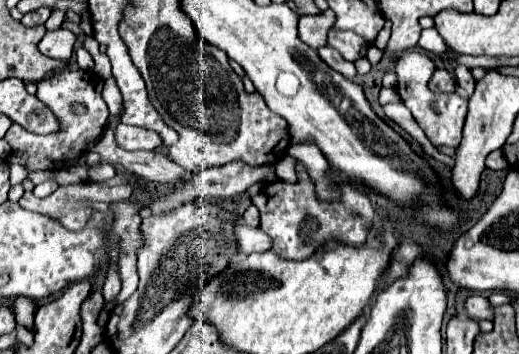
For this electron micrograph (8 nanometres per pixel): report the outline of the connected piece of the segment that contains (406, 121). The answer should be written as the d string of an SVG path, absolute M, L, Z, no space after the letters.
M386 104L384 106L384 114L386 114L386 118L390 118L394 124L398 124L402 130L406 130L420 146L422 146L422 150L428 154L428 156L432 156L432 158L436 158L438 162L442 162L442 164L446 164L446 166L454 166L454 158L450 158L450 156L444 156L444 154L440 154L438 150L436 150L436 146L426 138L426 134L422 132L422 128L416 124L416 120L412 118L412 114L410 114L410 110L404 106L404 104Z

